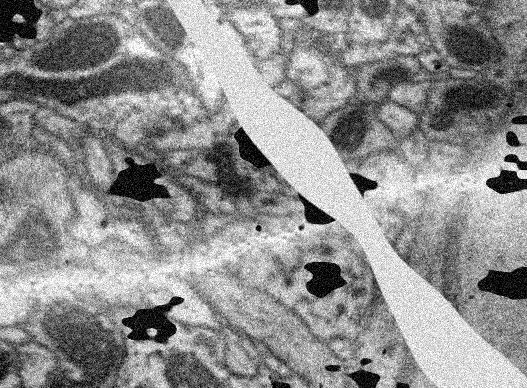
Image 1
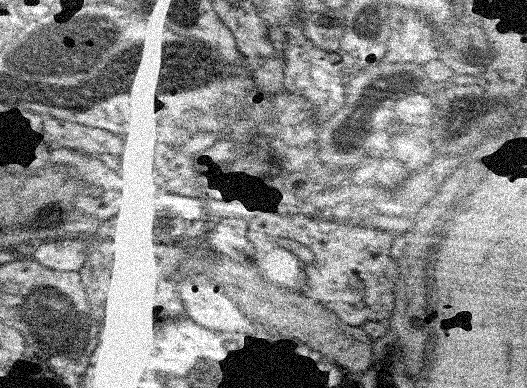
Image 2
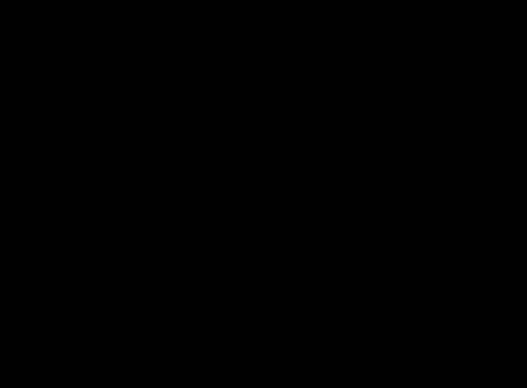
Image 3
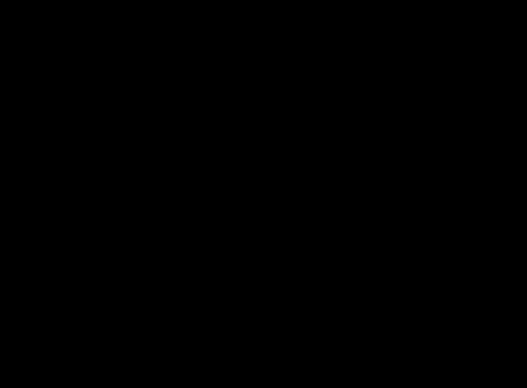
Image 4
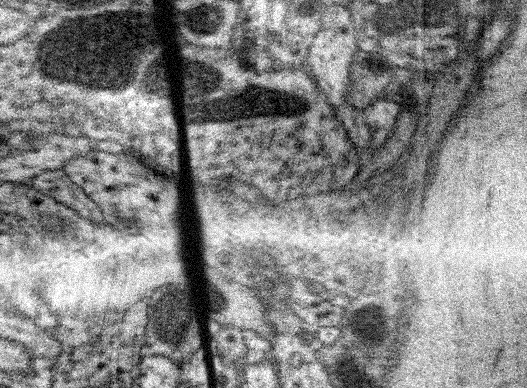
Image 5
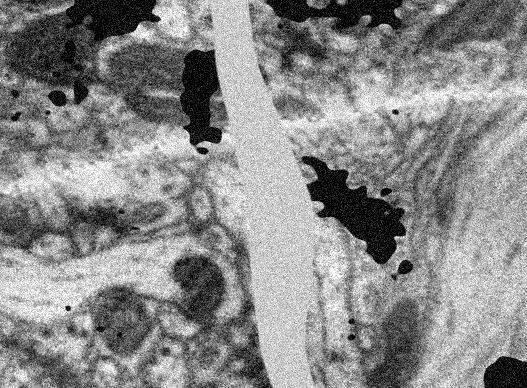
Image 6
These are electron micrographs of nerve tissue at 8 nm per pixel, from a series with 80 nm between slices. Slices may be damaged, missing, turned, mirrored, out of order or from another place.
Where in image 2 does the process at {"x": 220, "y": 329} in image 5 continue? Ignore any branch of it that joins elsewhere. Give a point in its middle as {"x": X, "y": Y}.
{"x": 204, "y": 301}

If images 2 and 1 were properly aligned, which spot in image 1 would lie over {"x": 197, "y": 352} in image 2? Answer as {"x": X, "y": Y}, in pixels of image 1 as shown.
{"x": 171, "y": 345}

